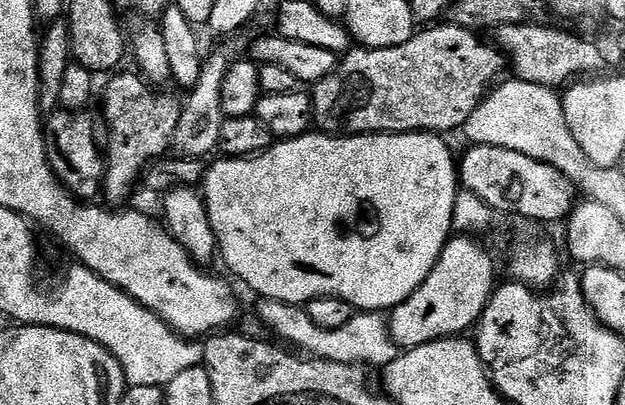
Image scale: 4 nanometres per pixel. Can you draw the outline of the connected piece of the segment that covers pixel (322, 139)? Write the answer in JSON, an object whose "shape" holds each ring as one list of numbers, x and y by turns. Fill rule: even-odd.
{"shape":[[305,132,296,138,273,141,272,145,250,158,221,157,220,162,205,169,202,195,210,228,216,237,219,257,224,257,228,270,241,278,260,298,273,298,279,302,306,304,311,298,340,298,360,312,388,312,404,302,424,282,432,270,445,243,453,233,452,213,458,193,458,172,454,154,448,151,441,135,436,132,405,132,403,134,349,134,337,136,323,132]]}

